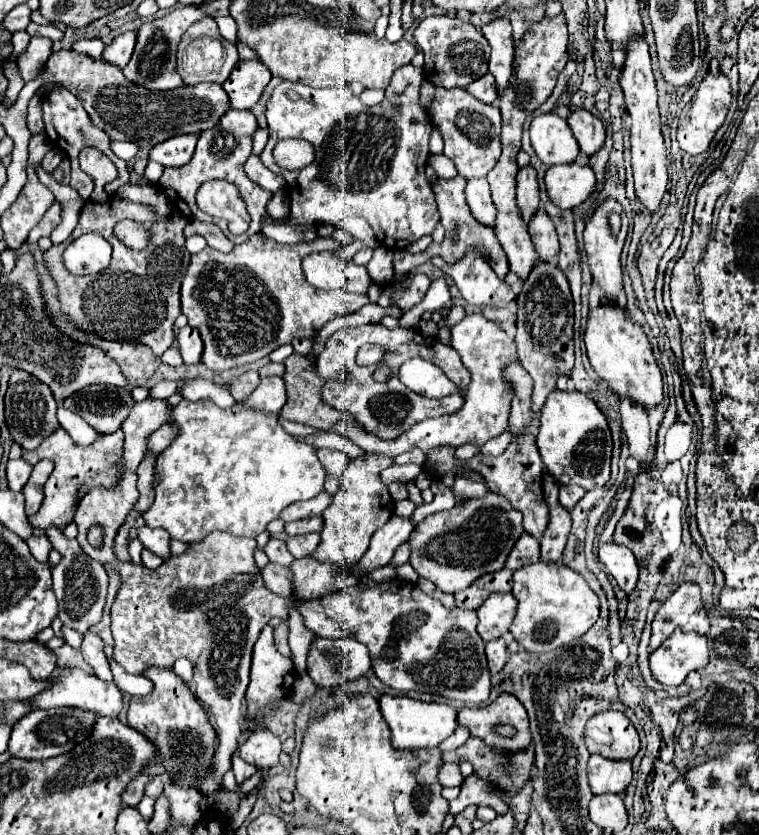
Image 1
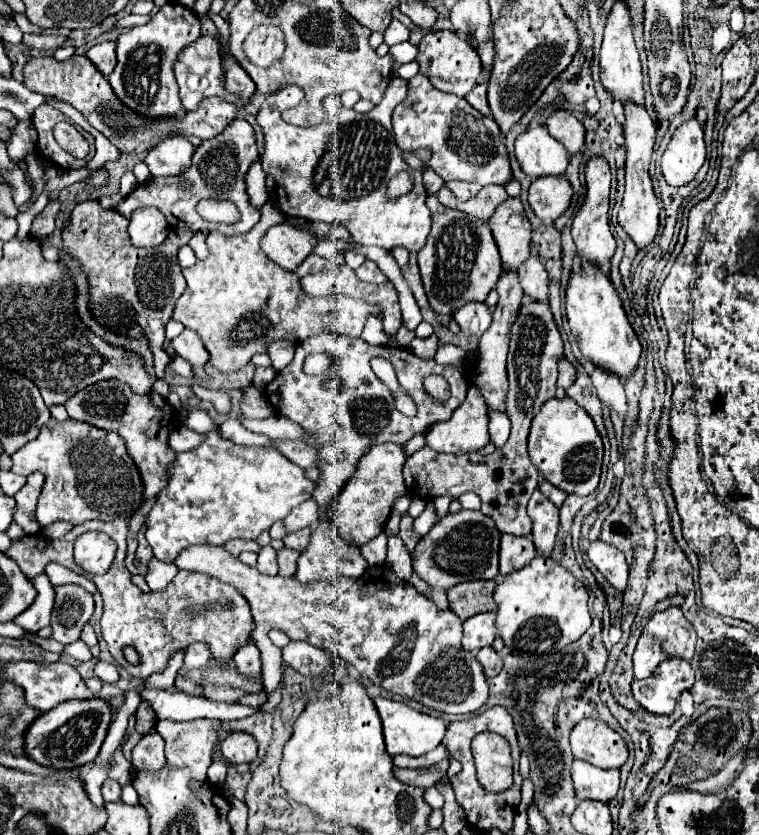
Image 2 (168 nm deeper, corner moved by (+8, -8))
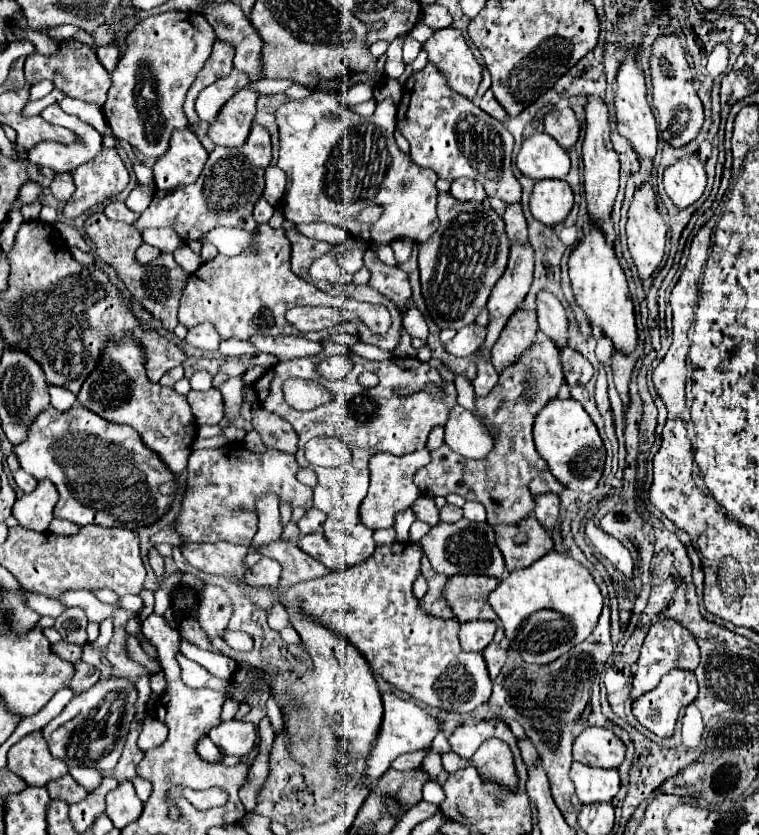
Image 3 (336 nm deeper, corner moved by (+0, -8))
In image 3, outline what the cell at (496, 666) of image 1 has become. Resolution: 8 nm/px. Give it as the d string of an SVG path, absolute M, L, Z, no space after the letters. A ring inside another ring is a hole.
M492 642L490 646L486 646L486 648L484 648L482 656L484 656L486 664L488 664L490 678L494 680L494 678L500 674L500 670L502 670L504 662L506 662L506 650L502 650L498 644L494 644L494 642Z

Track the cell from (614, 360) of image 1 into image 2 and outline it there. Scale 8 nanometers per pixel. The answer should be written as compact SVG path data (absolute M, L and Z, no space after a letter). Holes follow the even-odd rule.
M588 262L580 270L570 272L568 288L566 288L566 316L584 356L588 356L594 364L610 372L616 372L622 378L628 378L634 372L640 360L642 346L626 318L622 300L612 280L606 276L606 272L600 266Z

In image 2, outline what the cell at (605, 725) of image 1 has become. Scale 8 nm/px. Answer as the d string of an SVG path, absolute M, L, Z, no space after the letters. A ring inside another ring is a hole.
M580 720L570 732L572 754L598 768L620 768L628 758L626 742L598 720Z

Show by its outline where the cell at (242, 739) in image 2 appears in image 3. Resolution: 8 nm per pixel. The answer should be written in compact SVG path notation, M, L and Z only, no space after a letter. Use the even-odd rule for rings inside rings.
M244 720L222 722L220 726L212 728L208 736L220 748L222 754L238 756L238 758L250 754L256 748L256 740L258 740L256 726Z

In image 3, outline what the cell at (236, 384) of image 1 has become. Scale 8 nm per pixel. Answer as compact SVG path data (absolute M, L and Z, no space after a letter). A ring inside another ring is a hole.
M256 406L254 416L252 416L252 426L262 436L262 442L268 448L276 448L276 450L282 450L288 454L296 454L298 434L280 416L266 412L262 406Z

